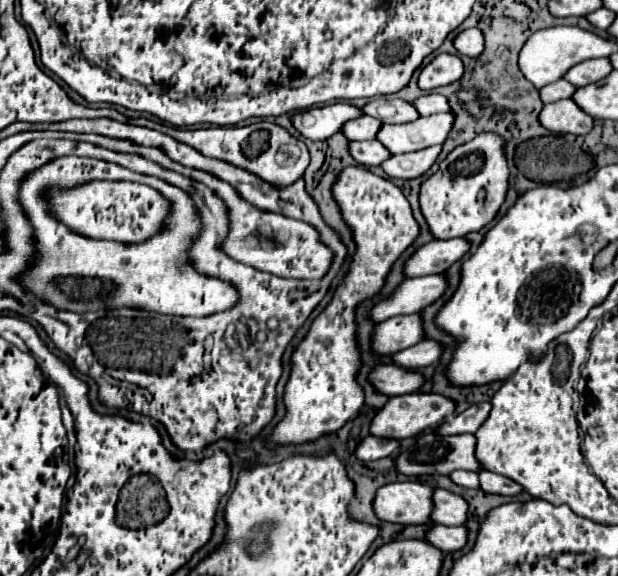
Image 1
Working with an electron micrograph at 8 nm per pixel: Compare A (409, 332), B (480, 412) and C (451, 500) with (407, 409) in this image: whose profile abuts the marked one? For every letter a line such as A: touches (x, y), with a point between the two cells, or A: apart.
A: apart
B: touches (442, 421)
C: apart

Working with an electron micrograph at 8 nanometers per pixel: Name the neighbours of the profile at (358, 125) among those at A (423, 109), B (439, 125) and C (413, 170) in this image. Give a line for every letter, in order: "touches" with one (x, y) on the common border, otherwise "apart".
A: apart
B: touches (378, 131)
C: apart

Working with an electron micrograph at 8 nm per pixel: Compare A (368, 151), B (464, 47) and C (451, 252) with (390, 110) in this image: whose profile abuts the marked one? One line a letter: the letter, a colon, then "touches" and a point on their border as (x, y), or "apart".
A: apart
B: apart
C: apart

